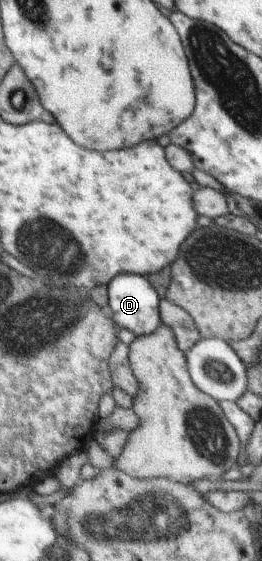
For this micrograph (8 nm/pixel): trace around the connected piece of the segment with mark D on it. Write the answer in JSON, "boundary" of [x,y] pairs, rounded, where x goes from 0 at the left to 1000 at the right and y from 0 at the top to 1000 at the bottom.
{"boundary":[[[511,487],[443,490],[405,512],[412,563],[519,601],[584,594],[611,579],[603,528],[557,496]]]}

